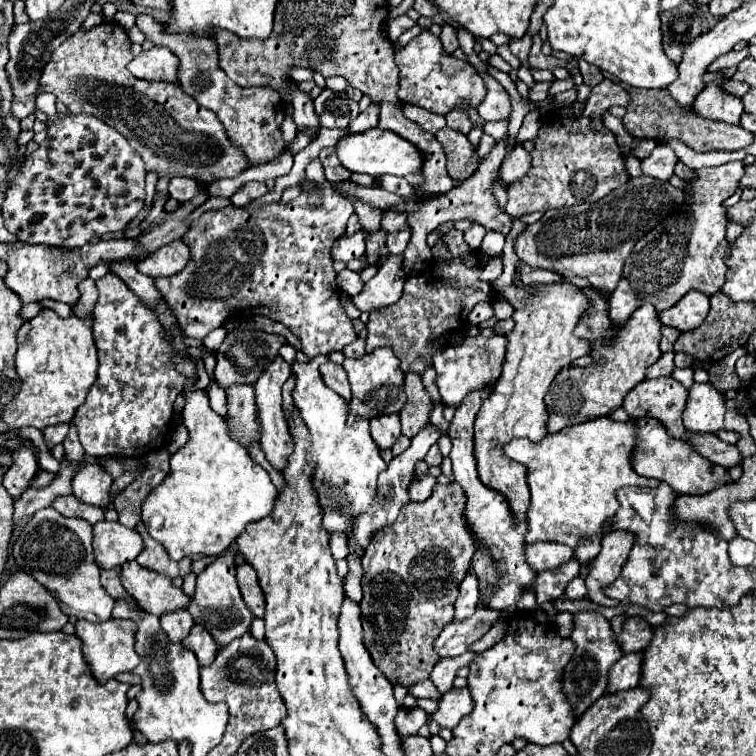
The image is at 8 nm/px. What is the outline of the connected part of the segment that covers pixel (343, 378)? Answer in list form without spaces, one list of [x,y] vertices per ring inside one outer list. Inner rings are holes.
[[[325,362],[321,366],[321,376],[325,380],[325,384],[335,390],[339,396],[343,396],[347,402],[351,400],[351,384],[347,380],[347,372],[343,372],[343,368],[335,362]]]

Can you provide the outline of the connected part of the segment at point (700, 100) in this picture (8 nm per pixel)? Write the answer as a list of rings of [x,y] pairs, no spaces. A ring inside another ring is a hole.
[[[715,80],[715,82],[709,82],[705,90],[697,96],[693,110],[707,120],[739,124],[743,114],[743,102],[741,98],[725,94],[721,90],[721,80]]]

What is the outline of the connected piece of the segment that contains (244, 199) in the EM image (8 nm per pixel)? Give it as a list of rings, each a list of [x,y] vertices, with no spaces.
[[[247,182],[231,196],[231,202],[233,202],[233,206],[241,208],[241,206],[247,206],[249,202],[253,202],[255,198],[265,196],[265,194],[267,194],[267,186],[263,182]]]

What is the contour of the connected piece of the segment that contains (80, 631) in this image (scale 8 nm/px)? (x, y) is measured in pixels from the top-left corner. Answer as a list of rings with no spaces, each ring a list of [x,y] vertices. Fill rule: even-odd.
[[[111,618],[101,624],[79,620],[75,624],[75,636],[81,638],[85,660],[99,682],[107,682],[121,672],[131,672],[139,664],[139,654],[135,652],[135,624],[131,620]]]

